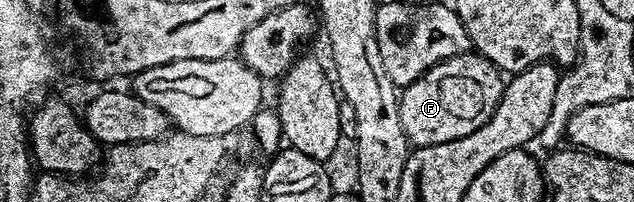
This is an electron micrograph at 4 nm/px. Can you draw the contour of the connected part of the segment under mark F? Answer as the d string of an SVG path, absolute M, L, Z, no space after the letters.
M472 50L436 64L429 72L425 72L399 93L402 130L408 136L409 145L423 146L454 142L458 138L466 138L466 134L474 134L474 130L478 130L485 124L498 106L500 95L504 93L505 83L505 77L500 69L495 68L486 57Z

